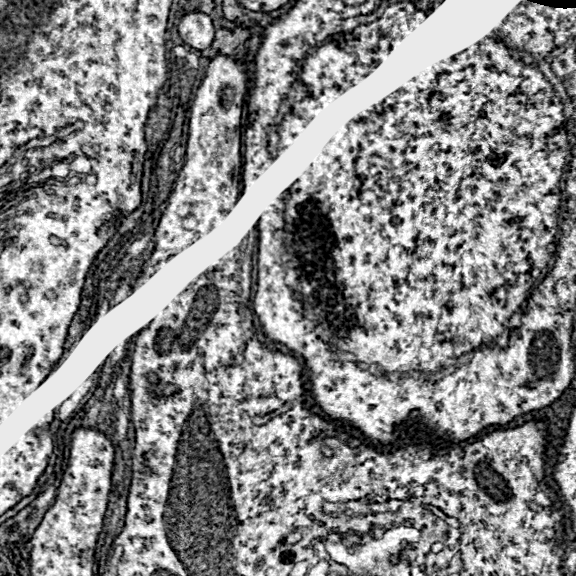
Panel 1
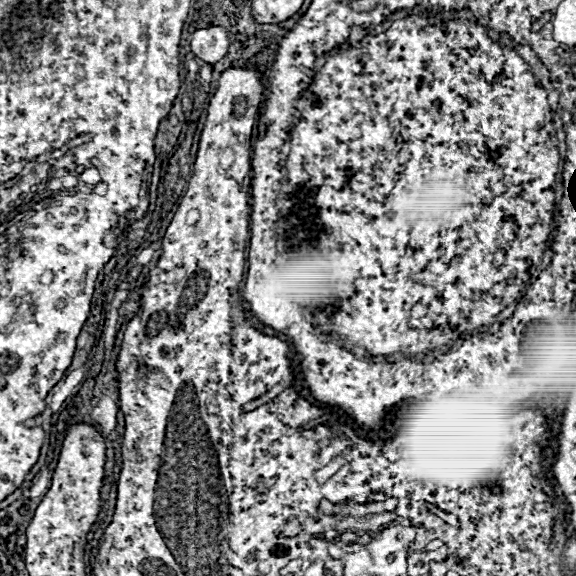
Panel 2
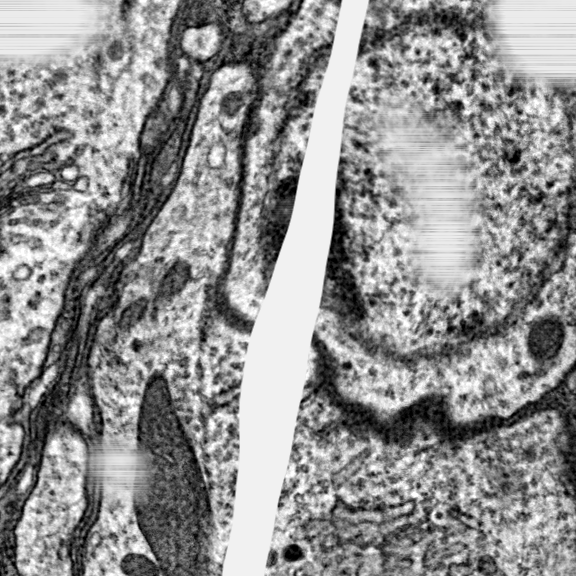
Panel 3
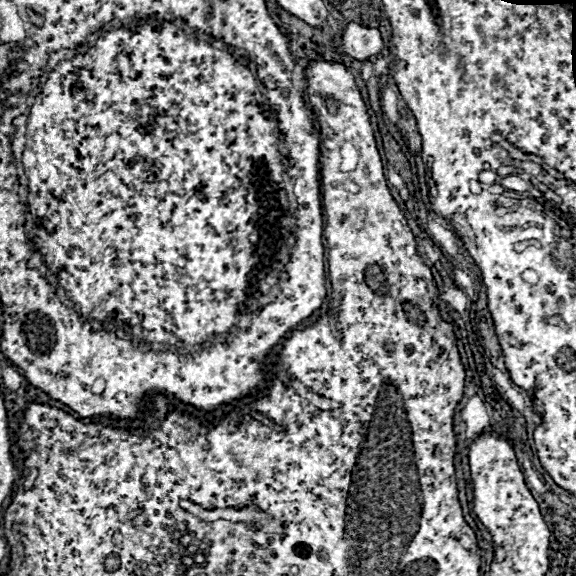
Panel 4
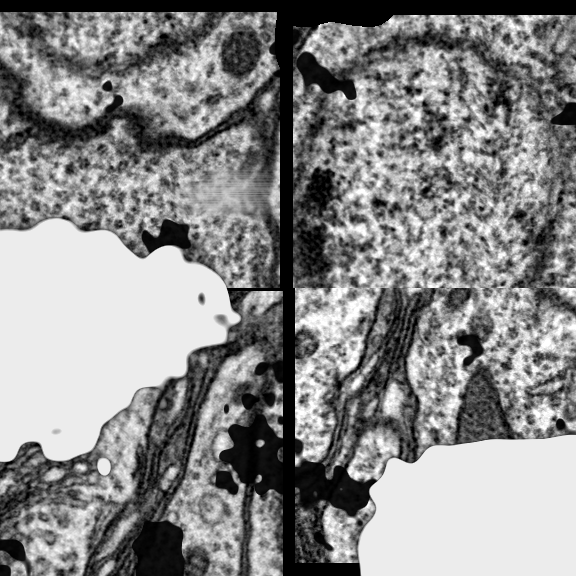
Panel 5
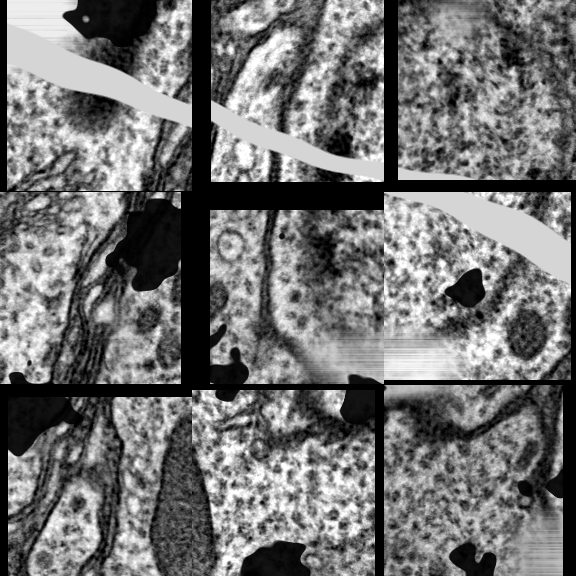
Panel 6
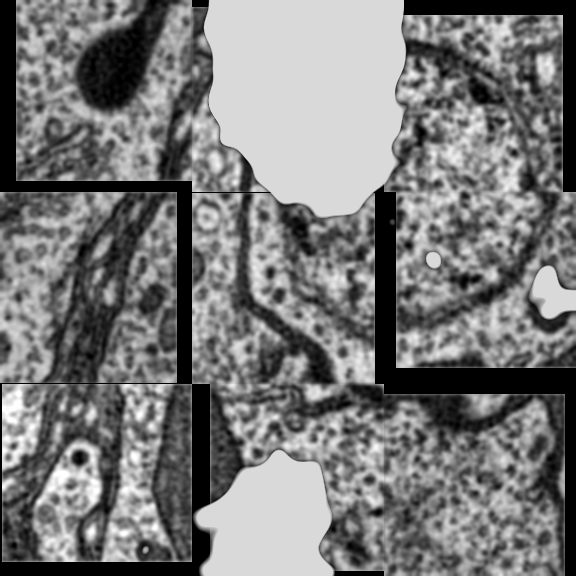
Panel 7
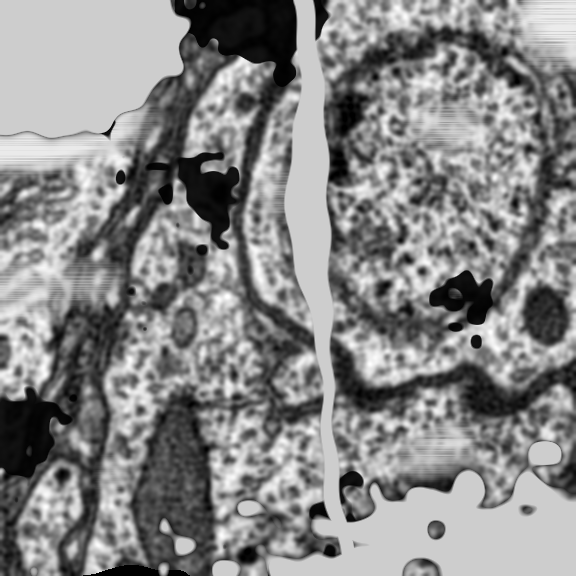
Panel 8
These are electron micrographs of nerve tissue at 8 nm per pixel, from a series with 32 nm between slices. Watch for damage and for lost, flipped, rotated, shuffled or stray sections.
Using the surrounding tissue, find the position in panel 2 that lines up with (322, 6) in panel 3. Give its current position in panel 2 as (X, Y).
(332, 8)

